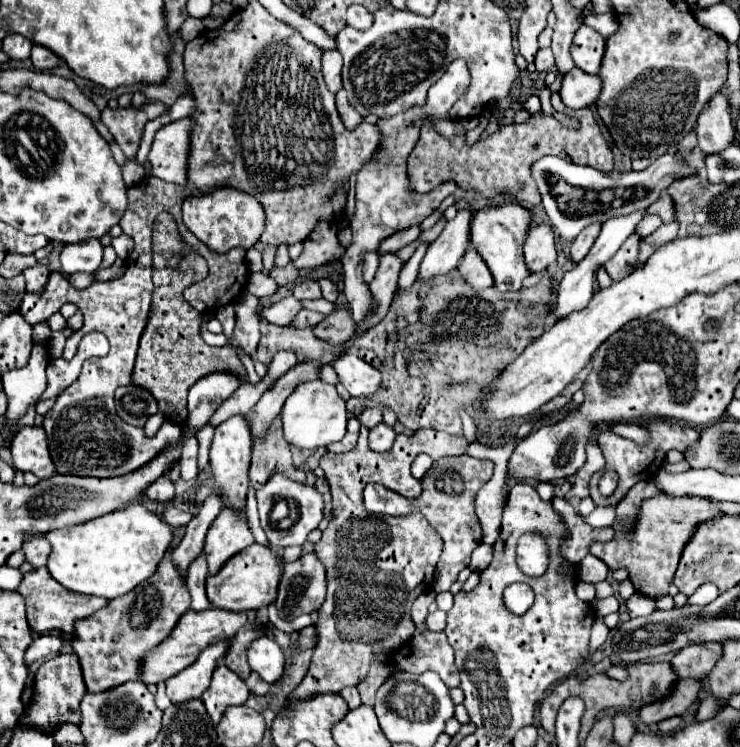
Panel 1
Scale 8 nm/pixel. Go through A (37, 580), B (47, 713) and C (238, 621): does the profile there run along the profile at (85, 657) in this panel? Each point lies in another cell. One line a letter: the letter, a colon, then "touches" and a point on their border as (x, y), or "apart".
A: touches (93, 612)
B: touches (81, 670)
C: touches (160, 643)

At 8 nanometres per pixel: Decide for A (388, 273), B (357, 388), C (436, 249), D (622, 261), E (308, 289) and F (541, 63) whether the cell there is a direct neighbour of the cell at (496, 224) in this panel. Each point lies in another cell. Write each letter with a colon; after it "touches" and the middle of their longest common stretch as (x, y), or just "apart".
A: apart
B: apart
C: touches (469, 230)
D: apart
E: apart
F: apart

